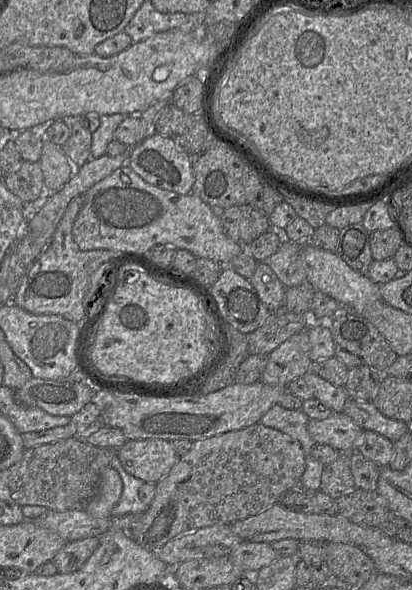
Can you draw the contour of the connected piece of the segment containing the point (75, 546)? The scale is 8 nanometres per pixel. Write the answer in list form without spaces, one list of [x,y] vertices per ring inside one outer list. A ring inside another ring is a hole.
[[[100,536],[79,539],[66,544],[51,560],[60,574],[79,570],[100,545]]]

